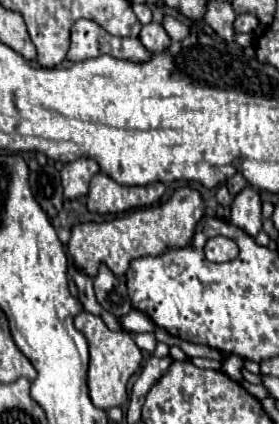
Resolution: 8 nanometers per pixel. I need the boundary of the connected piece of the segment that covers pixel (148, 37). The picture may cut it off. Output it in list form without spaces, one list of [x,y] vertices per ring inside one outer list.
[[[159,23],[143,25],[139,39],[141,39],[141,43],[143,43],[151,53],[161,53],[161,51],[165,51],[165,49],[171,45],[169,35],[165,33],[163,25],[159,25]]]

